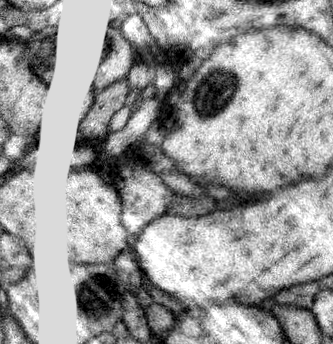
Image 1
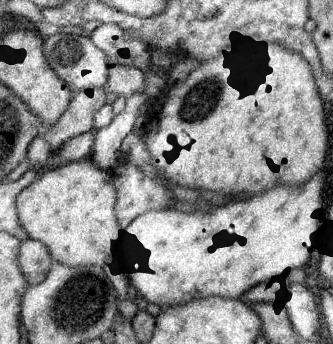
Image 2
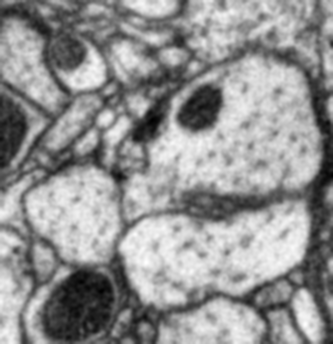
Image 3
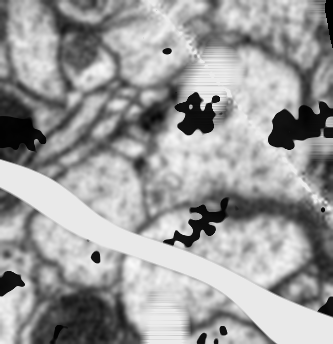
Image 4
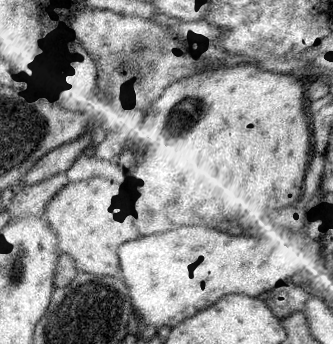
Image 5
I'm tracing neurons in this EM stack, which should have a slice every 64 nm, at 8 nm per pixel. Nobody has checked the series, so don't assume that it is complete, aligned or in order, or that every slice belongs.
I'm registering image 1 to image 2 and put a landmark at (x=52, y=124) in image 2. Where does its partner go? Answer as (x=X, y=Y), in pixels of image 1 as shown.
(x=31, y=129)

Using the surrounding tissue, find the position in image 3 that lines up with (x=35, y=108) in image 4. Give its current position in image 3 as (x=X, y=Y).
(x=30, y=107)

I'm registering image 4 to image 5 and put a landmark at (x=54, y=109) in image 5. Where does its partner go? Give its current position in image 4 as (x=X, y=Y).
(x=47, y=104)

